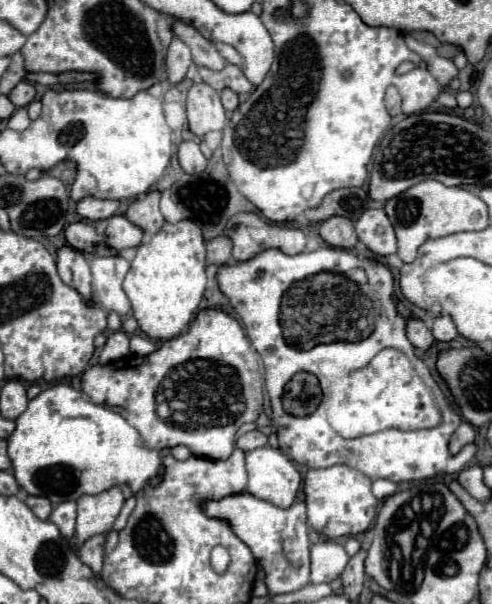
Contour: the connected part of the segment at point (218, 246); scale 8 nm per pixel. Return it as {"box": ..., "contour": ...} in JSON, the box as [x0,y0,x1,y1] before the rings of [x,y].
{"box":[207,236,231,266],"contour":[[[217,236],[207,242],[207,266],[223,266],[231,262],[231,240]]]}

